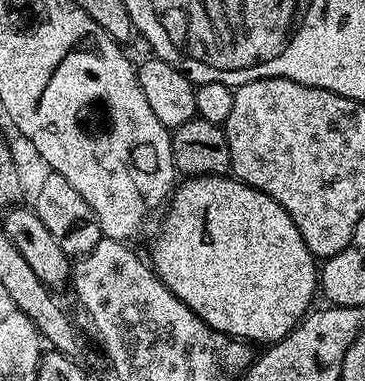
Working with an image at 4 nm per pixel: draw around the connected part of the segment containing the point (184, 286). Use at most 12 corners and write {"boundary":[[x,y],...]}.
{"boundary":[[233,175],[173,190],[148,261],[208,328],[269,347],[320,269]]}

